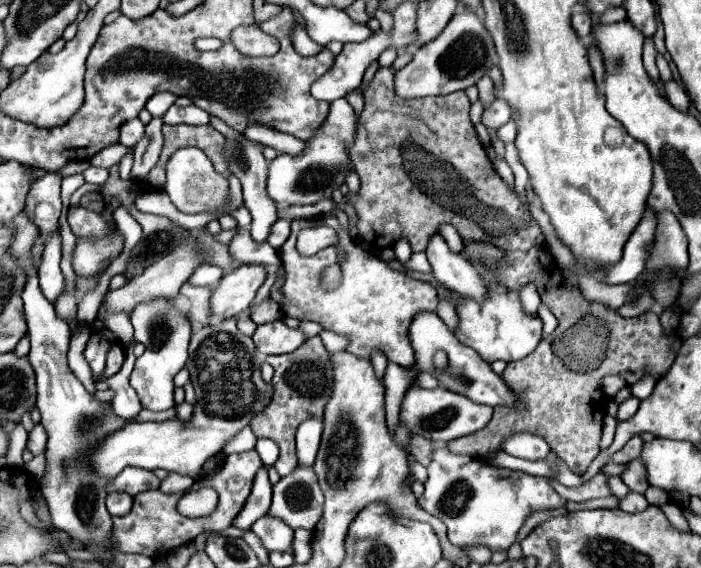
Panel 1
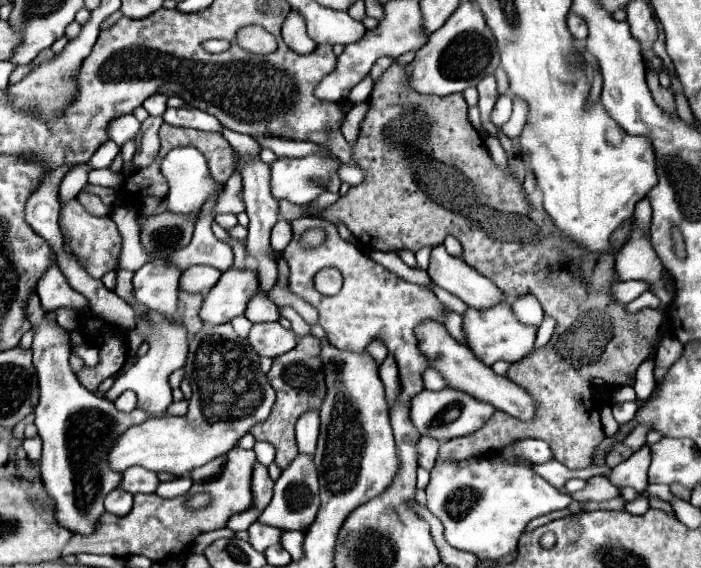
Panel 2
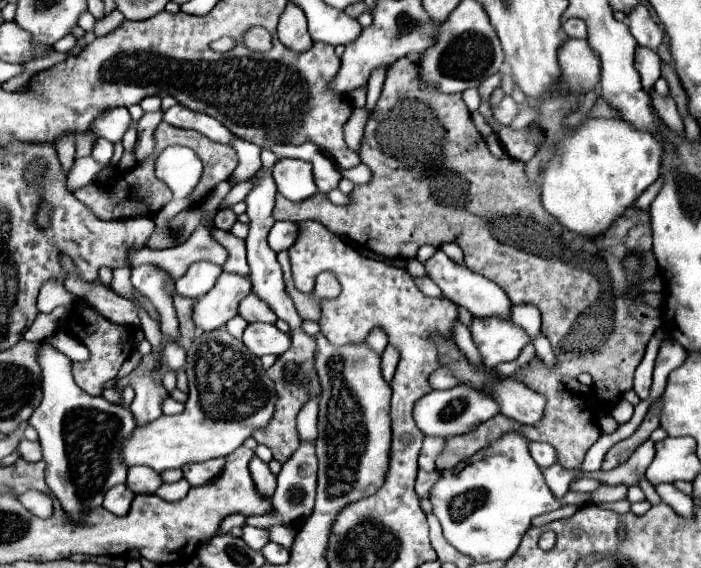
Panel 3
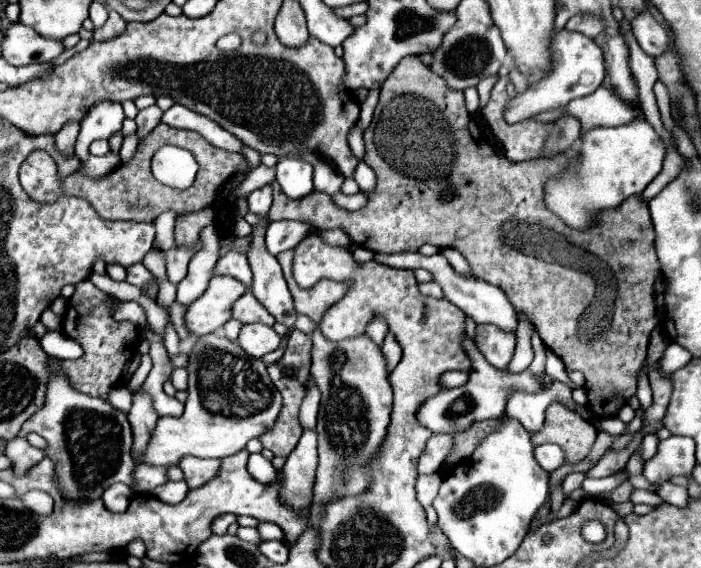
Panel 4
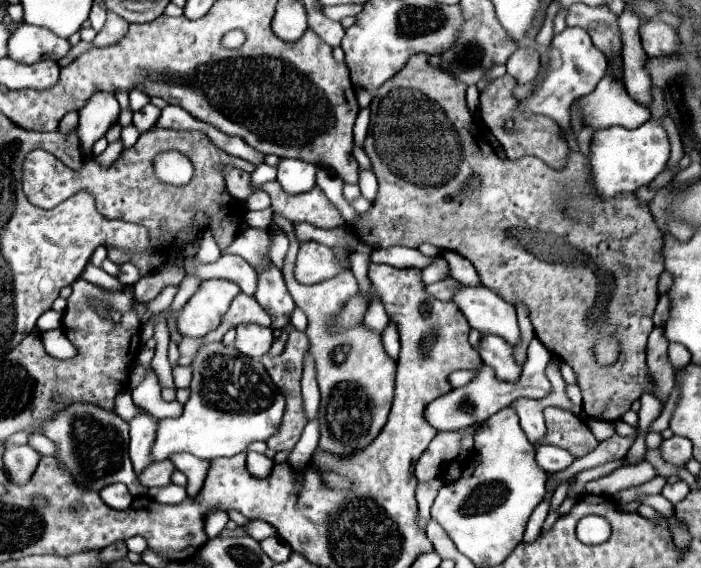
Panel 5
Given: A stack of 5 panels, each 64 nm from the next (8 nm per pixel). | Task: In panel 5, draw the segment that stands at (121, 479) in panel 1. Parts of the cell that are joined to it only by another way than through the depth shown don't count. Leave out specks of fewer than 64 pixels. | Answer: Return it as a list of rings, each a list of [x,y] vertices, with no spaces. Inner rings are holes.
[[[162,460],[162,462],[152,462],[142,474],[140,474],[140,482],[146,488],[152,486],[166,486],[168,482],[172,482],[172,472],[174,472],[174,464],[170,460]]]

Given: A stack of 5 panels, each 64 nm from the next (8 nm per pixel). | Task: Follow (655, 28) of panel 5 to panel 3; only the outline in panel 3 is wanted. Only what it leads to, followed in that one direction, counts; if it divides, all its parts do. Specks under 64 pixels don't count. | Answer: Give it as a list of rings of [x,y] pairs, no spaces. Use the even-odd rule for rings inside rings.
[[[640,4],[640,8],[636,8],[636,12],[632,12],[632,16],[628,16],[628,26],[630,26],[630,32],[636,38],[636,42],[654,52],[658,50],[658,46],[664,40],[664,30],[652,20],[652,16],[644,4]]]

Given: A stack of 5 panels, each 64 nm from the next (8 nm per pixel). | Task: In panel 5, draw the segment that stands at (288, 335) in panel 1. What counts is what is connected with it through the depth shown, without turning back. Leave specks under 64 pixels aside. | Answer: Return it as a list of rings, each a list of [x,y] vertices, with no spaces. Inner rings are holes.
[[[238,324],[236,326],[236,340],[234,348],[250,358],[264,356],[274,342],[274,334],[270,328],[256,326],[256,324]]]

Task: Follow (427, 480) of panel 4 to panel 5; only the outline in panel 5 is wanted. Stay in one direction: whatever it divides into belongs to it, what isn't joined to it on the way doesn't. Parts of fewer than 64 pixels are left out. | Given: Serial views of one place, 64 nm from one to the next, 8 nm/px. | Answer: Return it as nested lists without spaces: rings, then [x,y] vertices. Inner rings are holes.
[[[440,478],[428,482],[428,484],[418,484],[418,490],[416,490],[416,500],[418,500],[418,526],[420,528],[426,528],[428,526],[428,520],[430,520],[430,506],[432,506],[432,500],[436,498],[436,492],[440,490],[444,482]]]

